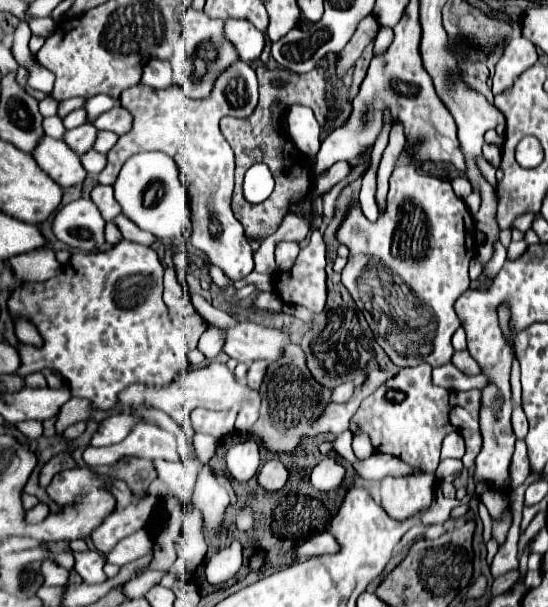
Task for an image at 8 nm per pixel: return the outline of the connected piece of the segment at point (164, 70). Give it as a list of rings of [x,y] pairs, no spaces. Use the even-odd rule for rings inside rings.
[[[148,61],[144,65],[144,77],[142,83],[154,89],[168,89],[172,85],[172,67],[168,61]]]

